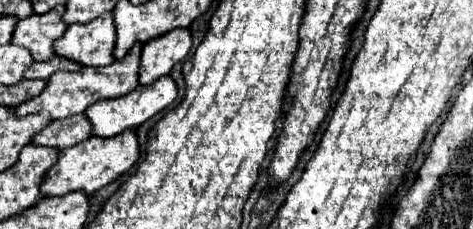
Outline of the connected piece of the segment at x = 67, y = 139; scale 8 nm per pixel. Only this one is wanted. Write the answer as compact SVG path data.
M77 114L77 118L63 118L63 120L51 122L51 126L41 130L33 138L33 144L65 150L87 138L89 138L89 120L85 118L85 114Z

